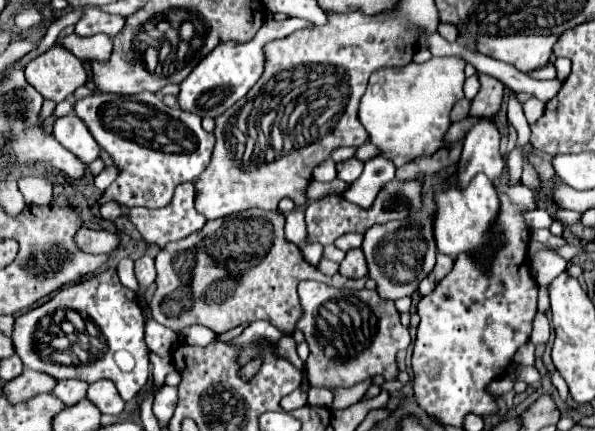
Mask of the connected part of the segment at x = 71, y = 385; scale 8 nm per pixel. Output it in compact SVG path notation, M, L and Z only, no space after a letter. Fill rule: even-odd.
M63 380L63 382L57 382L53 394L65 404L65 406L73 406L77 404L81 398L85 398L87 394L87 382L83 380Z

